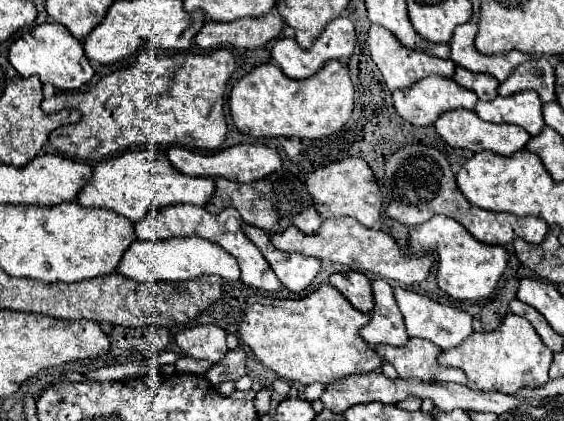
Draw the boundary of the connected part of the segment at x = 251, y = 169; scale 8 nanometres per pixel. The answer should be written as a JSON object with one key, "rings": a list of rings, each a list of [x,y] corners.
{"rings":[[[236,144],[218,152],[210,152],[210,154],[202,154],[202,152],[194,152],[182,146],[172,146],[168,148],[168,160],[174,164],[174,168],[178,168],[180,172],[188,174],[188,176],[208,176],[208,178],[226,178],[232,182],[240,182],[240,184],[248,184],[248,182],[256,182],[262,180],[264,176],[276,172],[282,166],[282,160],[278,156],[278,152],[274,148],[268,148],[264,144]]]}

